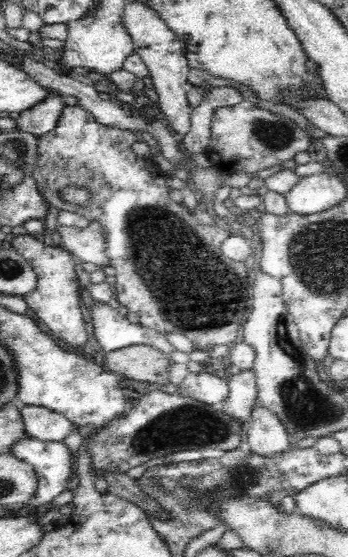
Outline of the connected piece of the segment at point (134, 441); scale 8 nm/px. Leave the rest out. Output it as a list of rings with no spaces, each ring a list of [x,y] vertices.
[[[154,389],[140,395],[138,399],[133,400],[134,405],[123,412],[118,412],[114,417],[105,421],[97,428],[86,426],[80,427],[82,436],[81,449],[85,451],[88,460],[90,460],[90,475],[92,480],[102,479],[106,475],[126,474],[130,469],[144,464],[156,457],[165,455],[174,455],[178,451],[190,451],[190,449],[223,449],[234,451],[240,447],[244,441],[244,425],[240,418],[228,414],[221,406],[208,402],[198,401],[187,395],[172,394]]]

